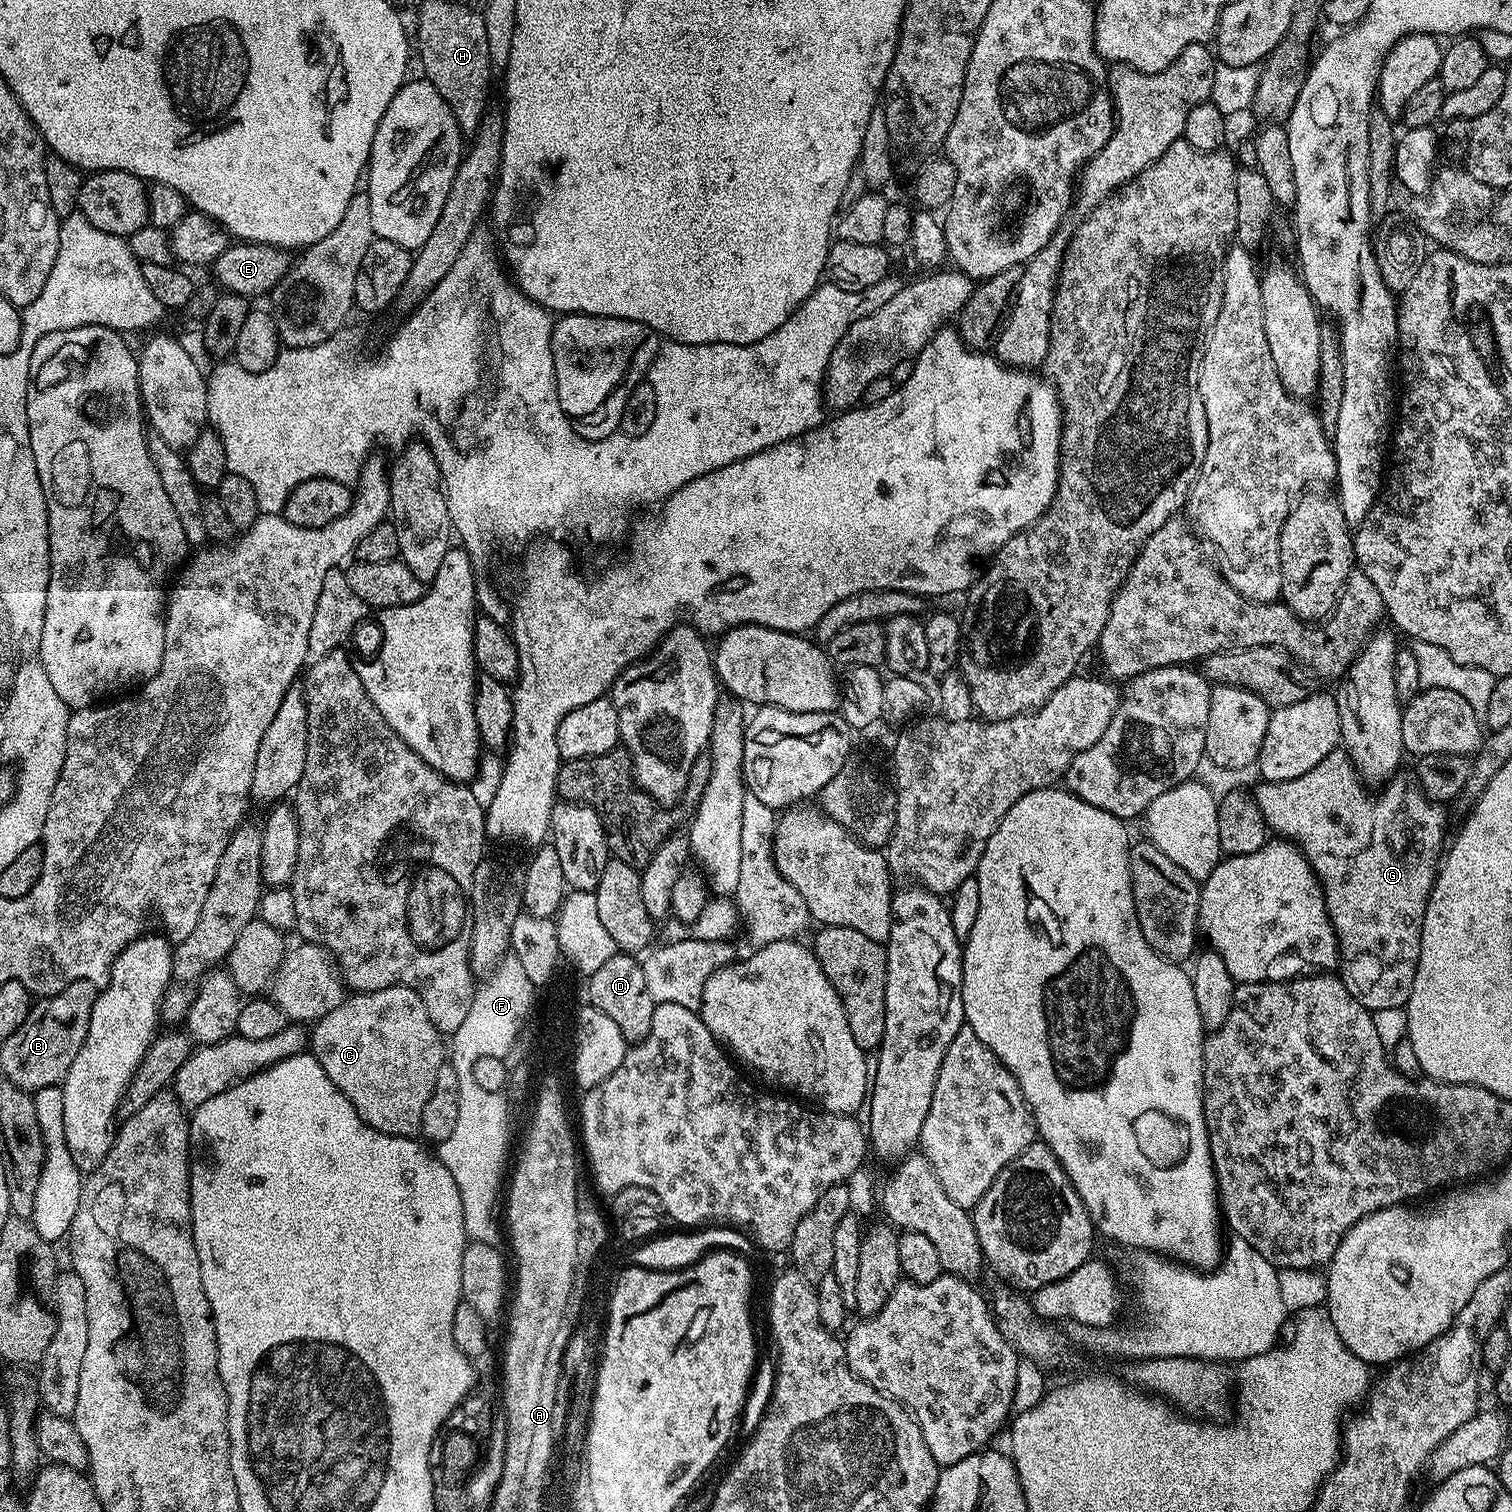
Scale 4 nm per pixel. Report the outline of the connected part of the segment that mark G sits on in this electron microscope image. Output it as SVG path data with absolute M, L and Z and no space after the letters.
M1337 750L1335 752L1331 752L1330 754L1326 754L1326 758L1322 758L1322 762L1318 762L1318 766L1314 766L1314 770L1306 770L1306 774L1298 774L1298 778L1290 778L1286 782L1274 782L1273 780L1264 780L1260 782L1260 785L1254 789L1254 795L1256 797L1256 801L1258 802L1258 806L1262 810L1262 818L1266 818L1266 822L1268 823L1269 829L1277 837L1283 838L1285 840L1290 840L1294 844L1300 845L1300 849L1302 850L1302 854L1304 857L1310 862L1310 866L1314 870L1314 874L1320 880L1320 888L1324 891L1324 901L1326 902L1326 910L1328 911L1328 917L1330 918L1330 922L1334 926L1334 930L1336 931L1336 937L1338 938L1338 946L1340 947L1340 958L1338 961L1338 975L1340 981L1344 983L1346 986L1346 990L1350 990L1350 994L1354 997L1358 1002L1362 1002L1362 1006L1368 1009L1369 1012L1374 1012L1383 1009L1389 1009L1391 1007L1400 1007L1403 1008L1407 1005L1408 999L1410 998L1410 994L1414 990L1414 974L1418 970L1418 958L1420 957L1420 943L1422 942L1422 922L1424 921L1424 915L1426 914L1426 906L1428 905L1428 899L1430 898L1430 894L1432 893L1432 887L1434 886L1434 882L1436 881L1436 873L1442 863L1442 853L1446 848L1446 840L1444 844L1444 831L1448 828L1448 816L1444 811L1446 811L1445 805L1438 804L1436 801L1432 800L1428 797L1426 793L1422 790L1422 786L1418 781L1416 781L1415 775L1408 774L1408 776L1404 776L1405 774L1397 774L1392 777L1391 780L1387 781L1383 785L1382 790L1384 792L1380 792L1377 796L1371 796L1368 791L1370 791L1369 785L1365 783L1365 781L1361 780L1360 773L1357 772L1354 765L1352 765L1352 759L1348 757L1347 752L1343 750Z

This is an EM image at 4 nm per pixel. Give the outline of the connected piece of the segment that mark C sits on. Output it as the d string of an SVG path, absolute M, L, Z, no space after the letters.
M401 984L373 992L357 992L349 995L330 1014L315 1021L310 1028L310 1054L326 1070L326 1078L346 1094L350 1106L358 1110L360 1117L374 1130L391 1136L420 1136L422 1110L434 1090L434 1078L446 1063L445 1037L430 1022L422 998L414 990Z

